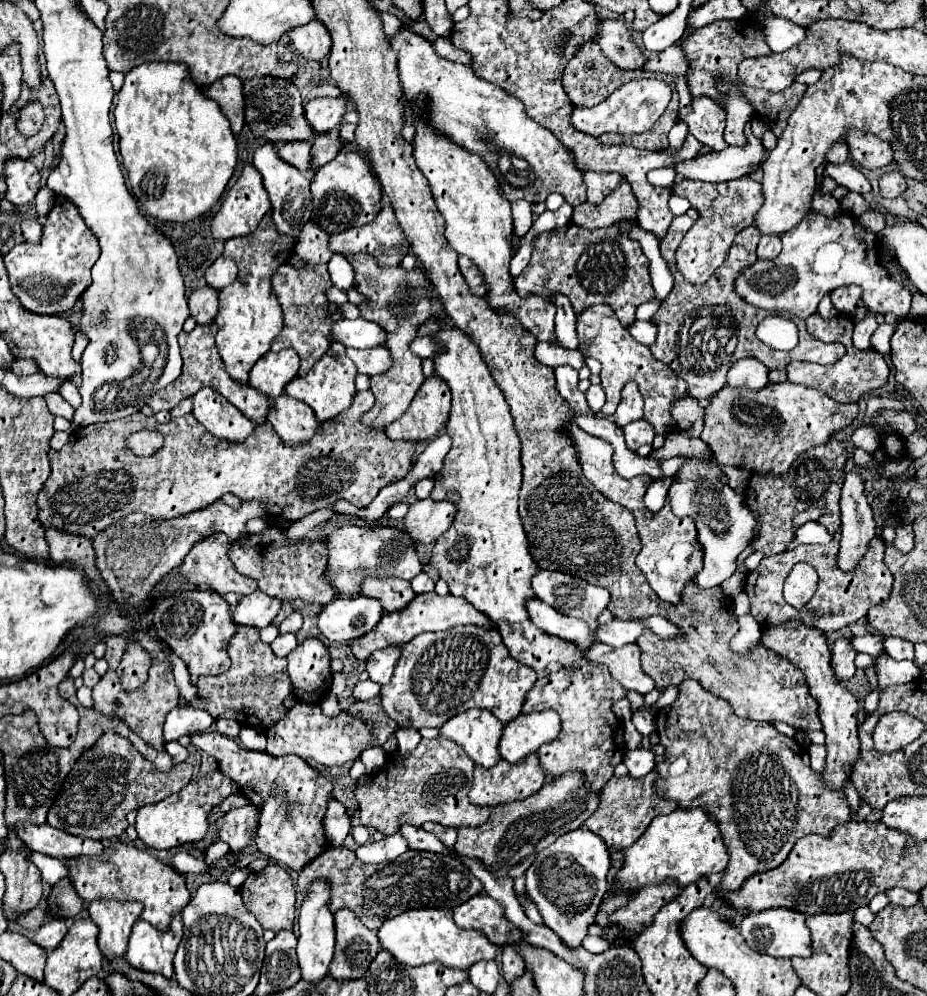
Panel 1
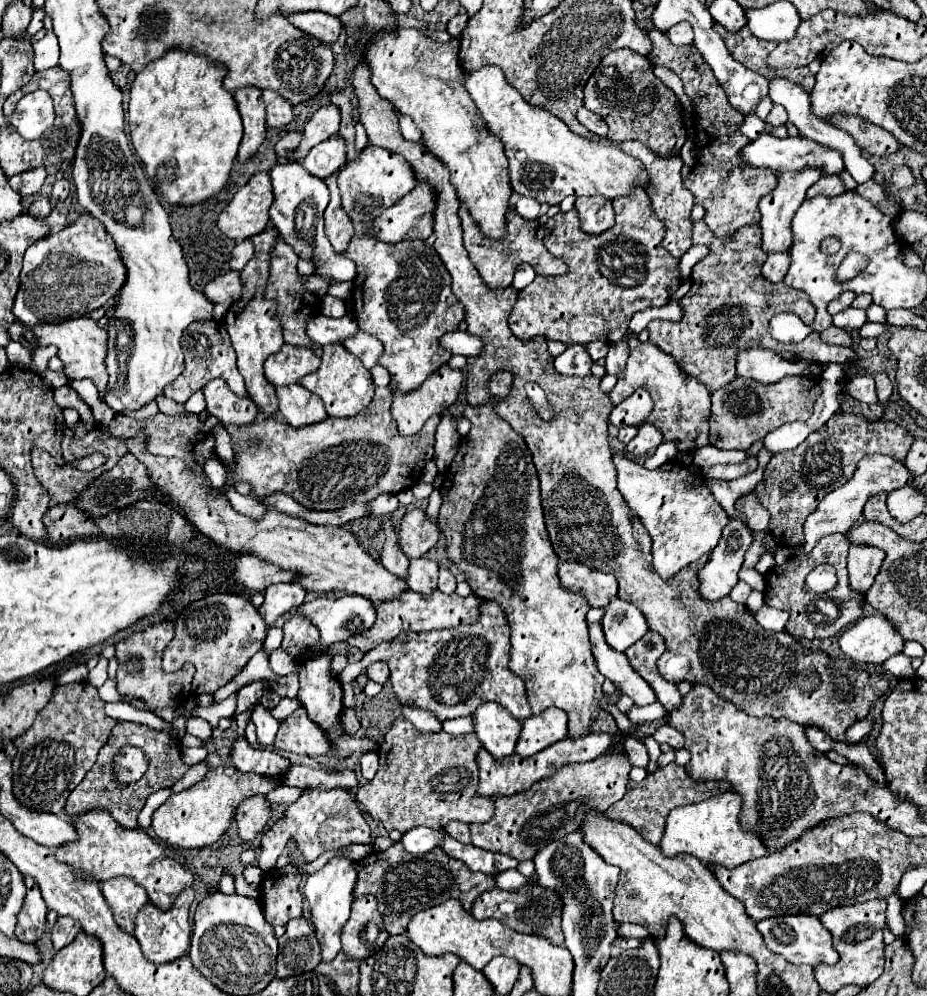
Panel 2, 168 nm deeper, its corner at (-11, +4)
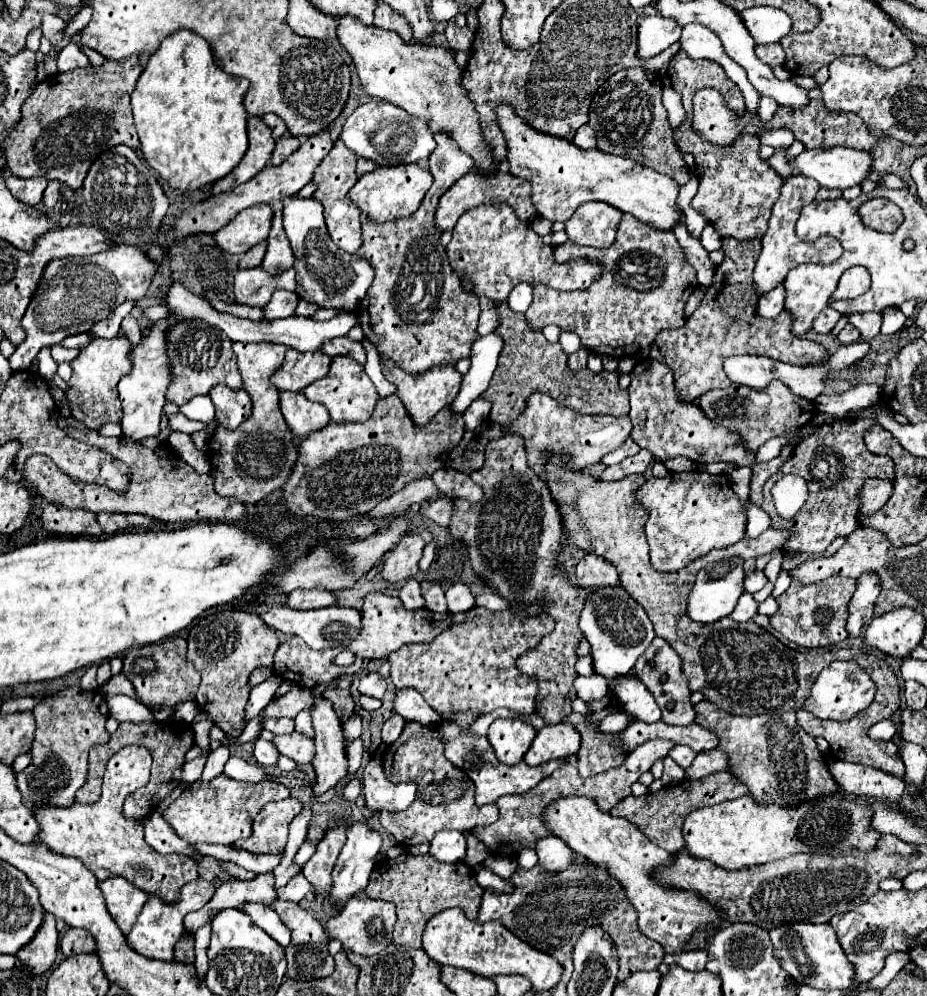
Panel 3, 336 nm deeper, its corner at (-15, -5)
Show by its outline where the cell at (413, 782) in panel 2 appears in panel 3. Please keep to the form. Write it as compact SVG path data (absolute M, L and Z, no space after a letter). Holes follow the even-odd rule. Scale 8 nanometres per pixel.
M416 721L406 723L402 735L388 745L382 755L382 765L392 783L408 783L414 781L418 785L416 799L406 811L400 813L380 813L382 827L396 837L402 847L418 845L422 841L430 841L438 831L454 829L454 831L472 831L474 827L492 825L498 819L496 805L478 807L474 803L474 783L442 753L444 743L436 727L424 727Z

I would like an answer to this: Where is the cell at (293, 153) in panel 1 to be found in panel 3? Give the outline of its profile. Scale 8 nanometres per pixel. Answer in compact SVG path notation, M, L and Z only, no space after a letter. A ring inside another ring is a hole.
M292 135L280 137L276 141L276 149L272 153L272 165L282 165L282 161L286 161L298 147L300 147L300 139L296 139Z

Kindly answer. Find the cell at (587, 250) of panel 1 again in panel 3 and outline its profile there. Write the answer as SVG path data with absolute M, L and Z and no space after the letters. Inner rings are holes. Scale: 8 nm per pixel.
M624 215L616 241L606 249L582 247L572 241L554 249L556 263L576 257L600 259L604 263L602 279L588 291L556 291L542 283L534 285L534 299L526 311L534 329L558 325L562 331L576 333L582 345L594 353L624 359L648 349L660 331L684 325L684 305L698 287L698 281L672 231L652 231L652 227L632 219L632 215Z

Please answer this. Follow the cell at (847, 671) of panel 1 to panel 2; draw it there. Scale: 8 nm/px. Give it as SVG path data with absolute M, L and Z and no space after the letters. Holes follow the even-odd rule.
M880 614L864 616L840 636L840 648L854 664L882 664L902 652L902 638Z

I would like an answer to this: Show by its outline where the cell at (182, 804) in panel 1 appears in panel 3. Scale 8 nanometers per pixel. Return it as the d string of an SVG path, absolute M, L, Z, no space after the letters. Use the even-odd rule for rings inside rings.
M224 773L214 777L208 785L192 783L182 795L162 813L164 819L174 827L176 835L180 835L190 845L196 843L220 843L232 845L238 839L248 839L252 835L252 821L256 813L270 801L282 801L290 797L290 789L282 783L240 783Z

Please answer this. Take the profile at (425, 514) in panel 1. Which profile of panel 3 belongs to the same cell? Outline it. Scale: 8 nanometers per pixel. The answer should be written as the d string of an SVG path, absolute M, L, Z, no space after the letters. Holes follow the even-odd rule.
M406 535L386 557L382 565L382 579L390 585L400 585L418 575L418 561L422 557L424 541L420 535Z

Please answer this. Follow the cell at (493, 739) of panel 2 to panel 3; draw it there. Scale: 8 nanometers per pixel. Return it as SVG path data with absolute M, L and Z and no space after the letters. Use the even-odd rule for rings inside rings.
M496 719L488 729L488 741L492 743L496 757L506 765L522 761L536 737L536 729L516 719Z

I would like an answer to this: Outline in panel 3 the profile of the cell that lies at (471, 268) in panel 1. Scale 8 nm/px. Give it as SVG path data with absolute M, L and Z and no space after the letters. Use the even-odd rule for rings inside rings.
M506 203L480 205L466 211L452 233L454 237L446 247L450 267L458 273L460 281L470 283L474 295L488 297L494 303L502 303L518 283L544 283L560 291L584 291L602 277L600 261L572 259L564 265L556 263L552 247L542 243L530 223L520 223Z

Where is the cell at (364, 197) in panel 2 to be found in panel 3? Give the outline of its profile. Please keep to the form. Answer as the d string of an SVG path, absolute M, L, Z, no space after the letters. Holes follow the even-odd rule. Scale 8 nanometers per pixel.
M396 165L396 167L376 167L376 171L360 177L350 191L350 199L362 209L362 213L370 219L380 223L410 217L422 203L424 195L428 193L434 177L428 169L420 165Z

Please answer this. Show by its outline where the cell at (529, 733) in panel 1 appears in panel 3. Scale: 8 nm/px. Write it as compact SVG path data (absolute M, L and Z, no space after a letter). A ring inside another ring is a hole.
M558 723L558 725L546 725L536 733L536 739L528 753L524 755L524 761L528 765L540 765L550 759L566 759L576 755L580 749L580 735L570 723Z

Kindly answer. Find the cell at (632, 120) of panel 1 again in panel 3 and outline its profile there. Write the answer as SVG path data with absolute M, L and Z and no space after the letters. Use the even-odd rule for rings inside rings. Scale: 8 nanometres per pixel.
M590 125L580 127L580 129L576 131L572 143L574 143L576 147L580 147L580 149L594 149L594 147L596 147L596 135L594 135L592 127L590 127Z

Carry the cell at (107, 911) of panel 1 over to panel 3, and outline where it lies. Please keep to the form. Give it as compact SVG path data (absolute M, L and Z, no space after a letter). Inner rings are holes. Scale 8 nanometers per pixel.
M110 877L106 881L100 881L100 891L106 899L108 913L116 921L122 933L128 933L132 929L132 923L136 923L136 917L142 911L142 905L146 901L146 893L138 887L132 887L124 877Z

